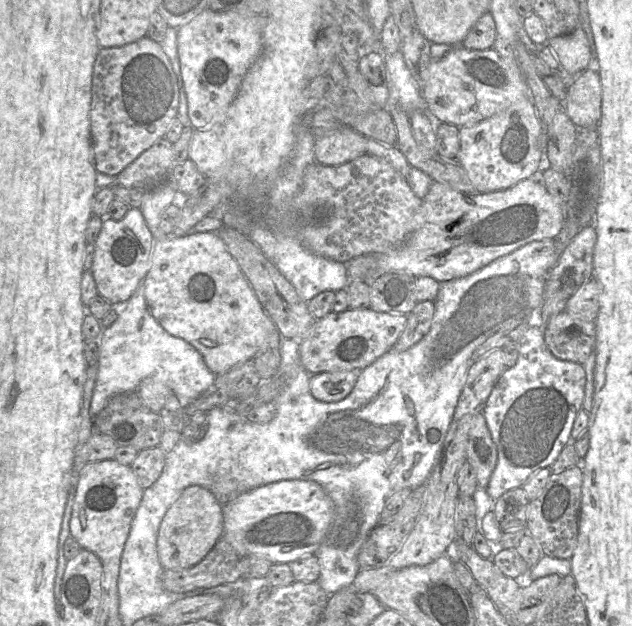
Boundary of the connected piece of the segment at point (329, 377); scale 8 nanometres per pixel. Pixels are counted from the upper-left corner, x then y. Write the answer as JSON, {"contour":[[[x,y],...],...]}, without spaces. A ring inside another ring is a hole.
{"contour":[[[362,370],[322,372],[311,375],[311,394],[321,402],[341,401],[353,390],[358,379],[358,371]]]}

